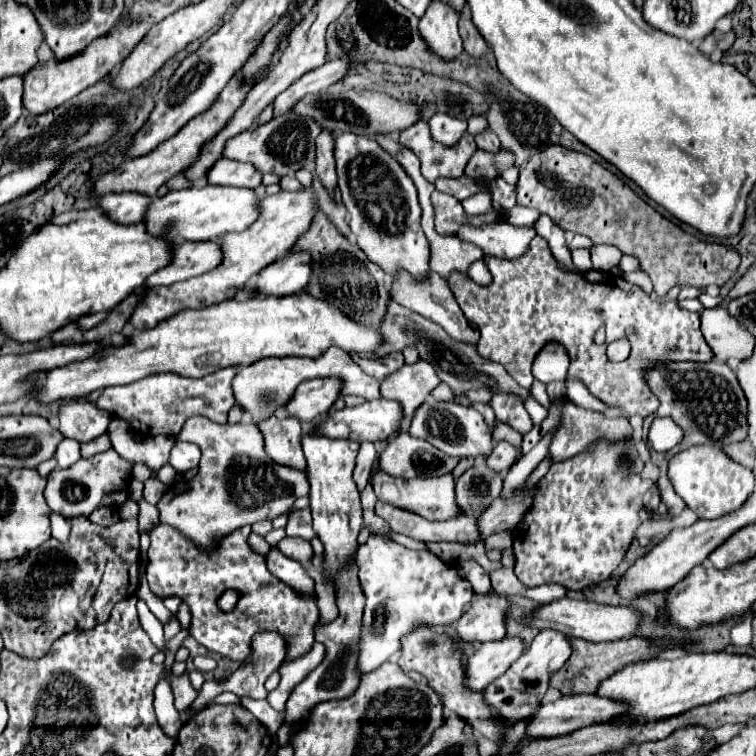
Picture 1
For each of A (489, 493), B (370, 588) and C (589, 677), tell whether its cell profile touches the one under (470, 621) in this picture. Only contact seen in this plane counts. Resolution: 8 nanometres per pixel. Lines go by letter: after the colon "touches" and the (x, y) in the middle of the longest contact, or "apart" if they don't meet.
A: apart
B: touches (464, 612)
C: apart

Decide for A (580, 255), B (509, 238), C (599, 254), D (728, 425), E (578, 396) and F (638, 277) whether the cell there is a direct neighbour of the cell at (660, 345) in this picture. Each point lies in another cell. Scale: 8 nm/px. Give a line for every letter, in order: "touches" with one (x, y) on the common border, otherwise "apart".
A: touches (582, 271)
B: touches (515, 257)
C: touches (600, 270)
D: touches (665, 363)
E: touches (590, 392)
F: touches (635, 283)

